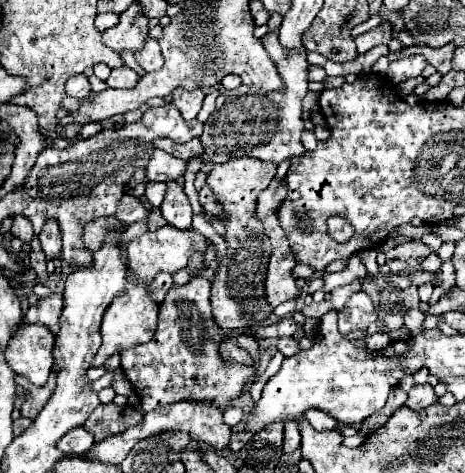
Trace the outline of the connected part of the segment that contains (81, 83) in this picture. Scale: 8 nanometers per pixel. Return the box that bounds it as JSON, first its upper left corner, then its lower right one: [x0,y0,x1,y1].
[66,74,90,98]

